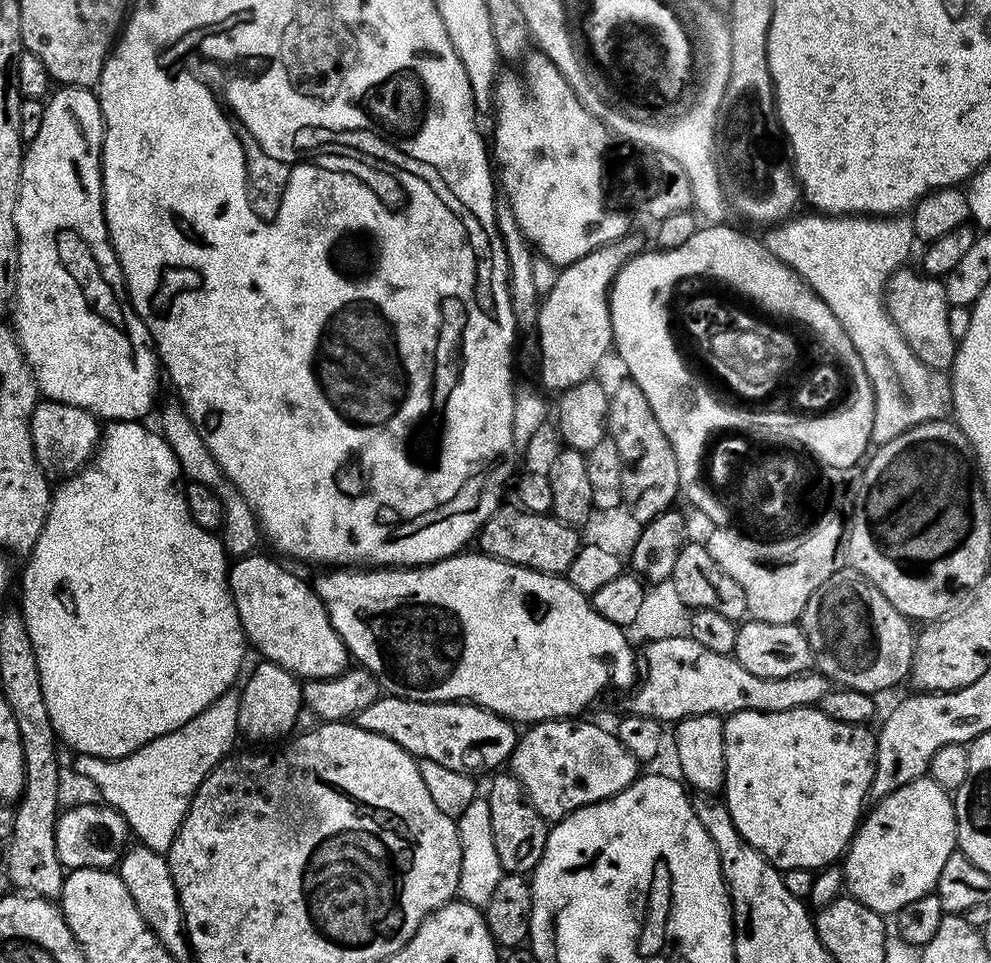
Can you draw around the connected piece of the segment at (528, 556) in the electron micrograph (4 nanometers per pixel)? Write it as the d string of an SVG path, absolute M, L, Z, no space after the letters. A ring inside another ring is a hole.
M519 506L497 508L496 513L481 526L478 533L478 548L483 555L493 556L535 572L553 574L567 573L581 543L581 533L573 525L558 520L551 514L527 512L525 508Z

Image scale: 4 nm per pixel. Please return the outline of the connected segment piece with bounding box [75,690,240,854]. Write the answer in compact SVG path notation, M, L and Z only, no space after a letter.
M239 691L223 692L217 700L210 702L210 706L206 706L206 710L202 710L202 714L190 718L186 726L178 726L178 730L170 730L170 734L162 734L162 738L154 738L154 742L146 742L146 746L122 758L106 760L103 756L77 755L75 757L76 772L80 776L85 776L100 791L99 799L103 803L109 808L117 808L124 815L131 835L139 843L144 844L150 850L166 854L174 842L176 831L186 818L188 807L198 786L202 786L202 782L212 773L214 766L233 751L232 743L235 742L240 732L239 713Z

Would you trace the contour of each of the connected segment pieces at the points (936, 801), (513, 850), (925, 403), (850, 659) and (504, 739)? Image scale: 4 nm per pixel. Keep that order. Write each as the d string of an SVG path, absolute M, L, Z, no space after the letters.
M930 779L915 780L894 790L894 794L875 801L867 809L842 857L844 888L847 895L862 902L862 906L870 906L870 910L881 914L895 914L902 910L902 906L914 902L914 898L927 896L935 889L946 858L950 858L957 848L956 805L953 797Z
M511 774L491 777L492 785L488 788L486 799L490 808L490 823L493 830L494 850L498 854L498 862L505 873L514 876L527 877L535 872L538 862L542 858L542 850L546 850L546 838L550 827L549 821L543 820L529 804L524 789L516 782Z
M904 214L887 218L811 215L797 215L769 227L765 231L768 233L762 236L762 242L787 268L797 272L800 279L815 290L818 298L826 302L826 306L830 306L830 314L838 318L842 330L846 330L846 338L854 342L854 350L858 350L858 358L862 358L862 366L866 366L866 374L874 390L876 417L871 443L879 446L898 438L898 434L914 426L928 424L931 420L945 419L952 412L951 379L941 369L926 366L914 354L914 350L910 350L906 338L902 338L898 326L894 326L886 303L888 281L895 272L905 267L904 259L911 254L912 244L914 245L916 240L911 219Z
M845 566L830 574L830 578L826 578L826 582L822 582L822 586L810 594L810 602L806 602L798 623L810 642L815 671L821 672L833 685L874 693L903 685L909 679L912 651L916 645L913 625L888 601L886 594L878 590L878 586L874 586L855 568Z
M381 695L362 714L354 717L354 722L360 728L367 728L370 732L377 732L402 746L411 756L423 758L430 762L439 762L447 766L449 770L458 770L469 774L492 774L497 771L499 764L509 763L513 750L516 749L518 739L517 729L513 721L506 720L502 716L490 712L486 708L480 708L477 704L467 702L429 702L426 700L405 700L402 696Z

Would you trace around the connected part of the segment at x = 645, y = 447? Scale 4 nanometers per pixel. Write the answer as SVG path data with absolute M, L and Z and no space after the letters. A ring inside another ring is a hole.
M630 378L608 397L607 435L614 446L618 446L618 454L622 457L623 506L641 526L649 524L669 511L675 505L672 503L676 495L681 495L678 458L674 458L670 438L662 434L662 426L658 426L658 418L654 418L654 410L650 410L646 394Z

